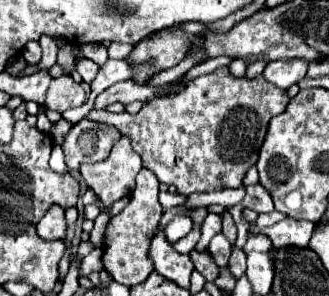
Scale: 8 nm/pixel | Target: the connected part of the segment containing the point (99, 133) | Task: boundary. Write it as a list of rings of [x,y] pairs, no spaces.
[[[80,120],[72,126],[62,142],[68,168],[78,168],[82,164],[102,162],[118,138],[118,130],[106,124],[94,124],[90,120]]]

